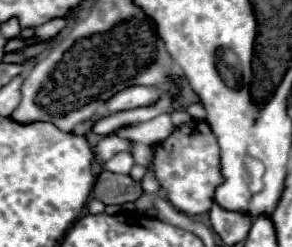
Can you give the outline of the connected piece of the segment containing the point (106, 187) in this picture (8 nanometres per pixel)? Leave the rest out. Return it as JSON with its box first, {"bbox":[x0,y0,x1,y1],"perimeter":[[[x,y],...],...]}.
{"bbox":[93,171,141,205],"perimeter":[[[103,171],[93,187],[93,197],[103,201],[105,205],[123,205],[127,201],[139,199],[141,195],[141,185],[135,183],[129,175],[117,175],[111,171]]]}

